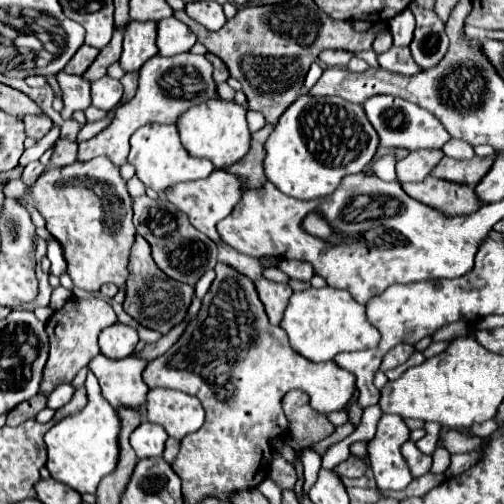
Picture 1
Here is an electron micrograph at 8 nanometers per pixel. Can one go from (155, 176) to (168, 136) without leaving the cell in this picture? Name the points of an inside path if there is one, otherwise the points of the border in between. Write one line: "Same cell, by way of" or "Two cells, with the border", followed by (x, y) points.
Same cell, by way of (161, 156)

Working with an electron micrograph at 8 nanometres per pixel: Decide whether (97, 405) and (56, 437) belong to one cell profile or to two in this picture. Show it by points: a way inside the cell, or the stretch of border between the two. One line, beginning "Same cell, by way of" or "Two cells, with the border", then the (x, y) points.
Same cell, by way of (91, 409)

